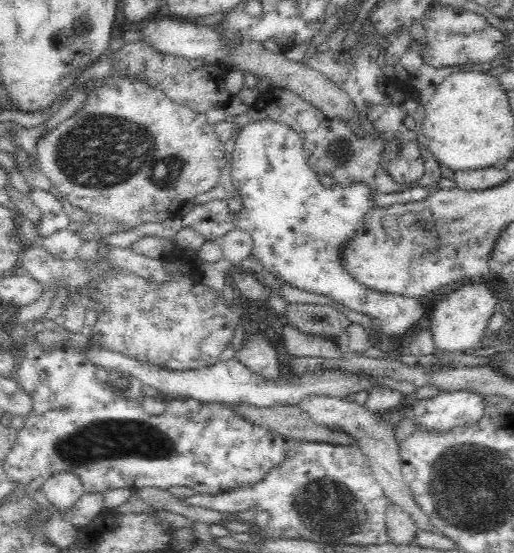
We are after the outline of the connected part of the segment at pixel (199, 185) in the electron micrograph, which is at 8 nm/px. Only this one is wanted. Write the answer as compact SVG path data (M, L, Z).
M108 77L103 86L96 88L88 93L83 106L69 116L67 120L63 120L53 130L44 133L35 144L35 169L43 171L52 184L53 191L67 203L82 208L90 216L88 223L81 223L78 235L82 240L96 240L105 236L109 236L114 232L129 230L145 222L161 222L167 218L175 218L180 216L180 209L187 200L195 199L195 196L211 190L217 184L217 178L221 174L221 170L227 166L229 161L225 158L223 148L224 142L219 140L217 133L214 131L214 125L207 122L205 114L195 112L192 108L174 102L163 92L155 90L147 83L139 83L138 81L125 80L122 78Z

